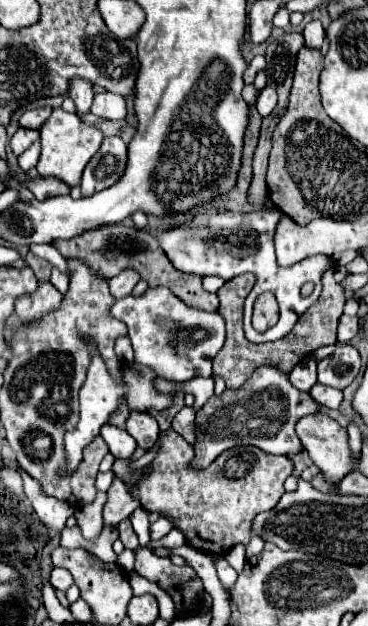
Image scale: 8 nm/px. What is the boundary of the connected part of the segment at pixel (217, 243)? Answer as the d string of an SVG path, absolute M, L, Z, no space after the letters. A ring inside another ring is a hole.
M208 207L208 209L202 209L200 213L196 213L192 221L170 225L168 229L164 229L162 233L156 235L158 243L162 245L168 259L172 261L172 265L178 271L196 273L200 277L220 275L226 281L236 275L242 275L242 273L254 273L258 277L258 281L256 281L254 289L250 291L246 305L244 305L244 331L246 331L246 339L252 343L278 341L284 335L288 335L292 331L294 323L298 321L298 317L318 299L320 289L322 289L320 277L322 277L324 269L330 267L326 255L314 255L292 267L280 269L276 263L276 255L274 255L274 231L276 231L280 217L282 217L282 213L278 209L260 209L256 213L234 213L234 211L226 211L226 209ZM304 283L314 283L314 291L308 297L304 297L300 293ZM266 291L274 293L274 297L278 301L280 321L278 321L278 325L260 333L252 327L252 307L254 307L256 297Z

